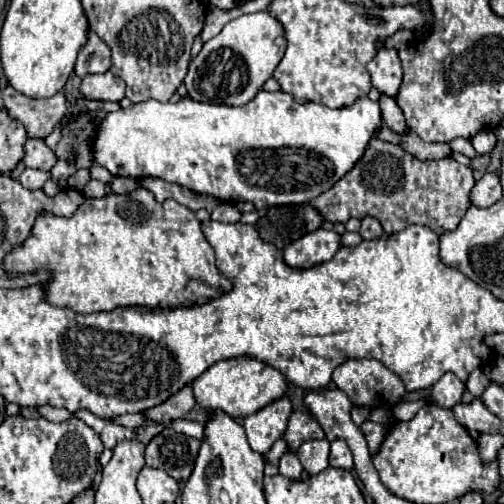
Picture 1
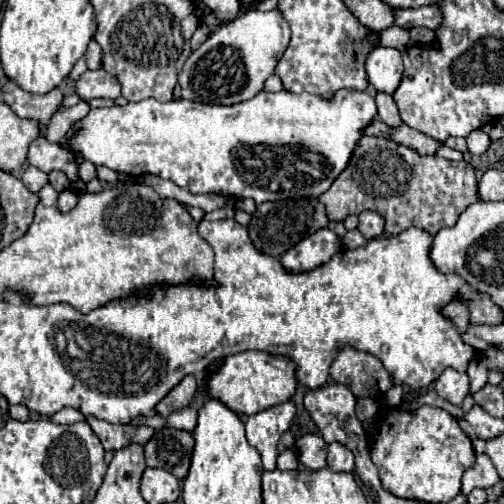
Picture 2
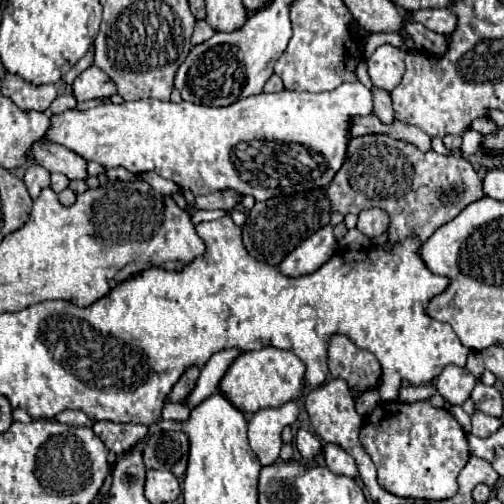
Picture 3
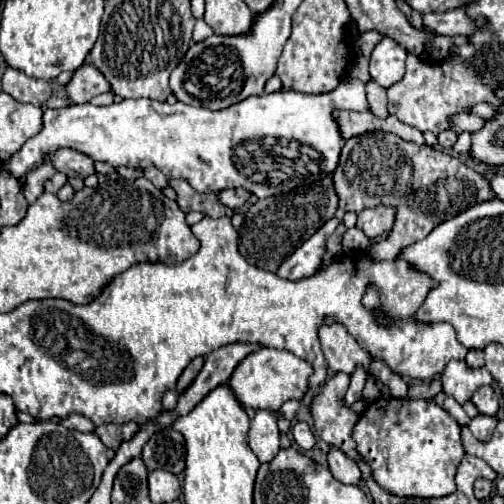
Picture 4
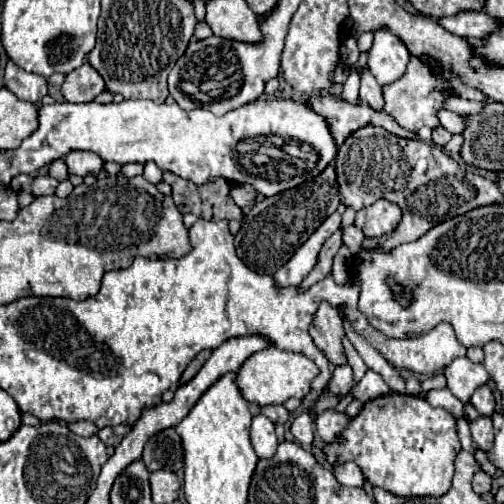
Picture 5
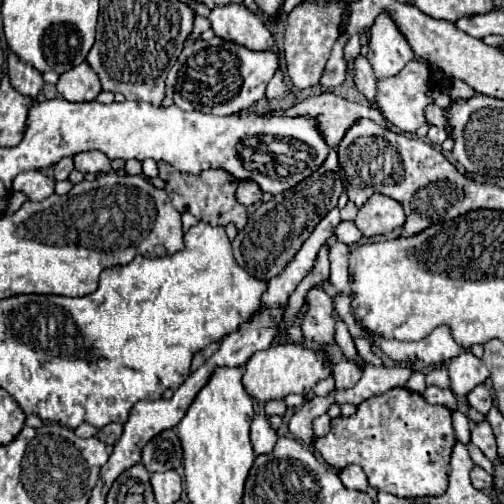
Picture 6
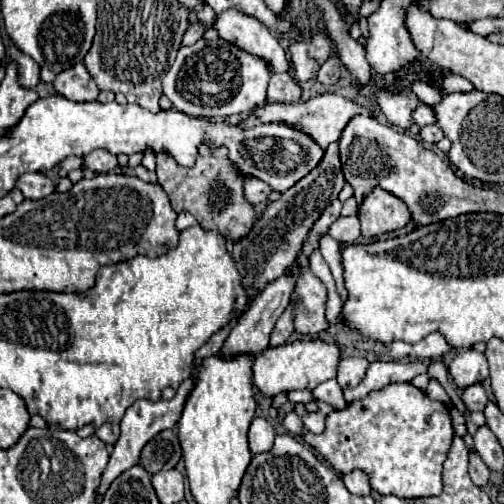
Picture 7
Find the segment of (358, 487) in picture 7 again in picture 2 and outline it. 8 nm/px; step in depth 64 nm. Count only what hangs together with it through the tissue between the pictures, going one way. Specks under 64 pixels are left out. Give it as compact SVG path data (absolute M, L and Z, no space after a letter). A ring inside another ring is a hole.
M332 442L328 446L328 468L334 472L352 472L354 470L352 452L344 444Z

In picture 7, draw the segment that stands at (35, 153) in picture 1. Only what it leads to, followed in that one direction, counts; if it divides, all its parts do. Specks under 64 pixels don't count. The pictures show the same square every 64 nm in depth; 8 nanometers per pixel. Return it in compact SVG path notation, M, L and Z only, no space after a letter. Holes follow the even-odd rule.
M94 150L94 152L86 154L82 160L84 160L84 168L90 168L96 174L112 172L116 168L116 156L112 156L110 152L104 152L104 150Z

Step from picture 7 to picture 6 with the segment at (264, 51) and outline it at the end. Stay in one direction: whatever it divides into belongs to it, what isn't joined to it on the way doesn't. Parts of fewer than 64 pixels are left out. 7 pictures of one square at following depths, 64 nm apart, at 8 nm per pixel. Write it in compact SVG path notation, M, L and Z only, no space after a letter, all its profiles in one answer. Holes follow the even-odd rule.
M242 2L216 6L208 16L216 36L242 44L250 50L272 50L276 42L262 16L250 12Z

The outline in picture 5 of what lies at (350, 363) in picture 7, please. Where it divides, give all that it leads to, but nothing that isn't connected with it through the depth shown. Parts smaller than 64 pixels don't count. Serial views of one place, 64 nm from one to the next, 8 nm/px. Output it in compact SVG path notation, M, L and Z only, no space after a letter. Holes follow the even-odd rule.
M336 366L334 374L332 374L332 380L328 384L328 392L340 396L340 394L350 392L352 386L354 386L354 376L352 376L350 366Z

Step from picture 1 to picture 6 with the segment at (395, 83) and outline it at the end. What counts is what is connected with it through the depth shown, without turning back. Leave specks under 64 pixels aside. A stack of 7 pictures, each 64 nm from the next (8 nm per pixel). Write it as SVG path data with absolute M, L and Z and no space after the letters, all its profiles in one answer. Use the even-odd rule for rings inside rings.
M378 16L376 24L370 28L368 62L374 68L378 80L392 78L414 58L404 36L398 32L396 24L388 16Z

